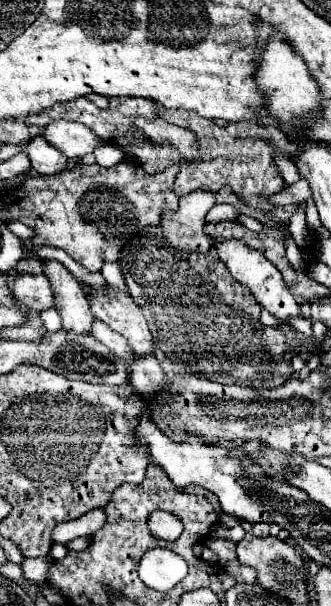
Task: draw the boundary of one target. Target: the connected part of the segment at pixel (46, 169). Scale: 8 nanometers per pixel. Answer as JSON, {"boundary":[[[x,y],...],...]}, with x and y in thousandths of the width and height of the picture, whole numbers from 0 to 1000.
{"boundary":[[[127,223],[97,229],[79,252],[97,266],[97,279],[109,279],[127,289],[169,289],[193,282],[205,269],[205,262],[181,249],[169,249],[169,243],[157,243],[139,229],[127,229]]]}

